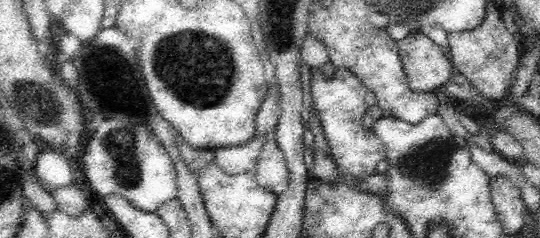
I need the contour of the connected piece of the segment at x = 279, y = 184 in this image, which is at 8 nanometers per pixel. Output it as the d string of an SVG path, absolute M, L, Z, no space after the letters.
M274 136L264 138L262 154L256 166L256 182L268 192L274 192L278 198L288 190L290 184L290 172L288 162L284 158L284 152L278 146L278 140Z

